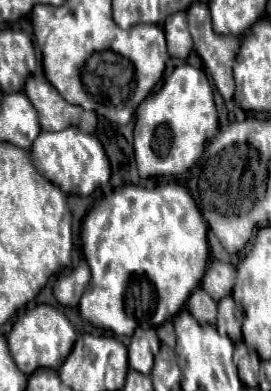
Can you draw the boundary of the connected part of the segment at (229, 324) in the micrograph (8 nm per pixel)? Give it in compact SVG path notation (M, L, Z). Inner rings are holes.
M224 296L224 300L218 302L217 330L221 335L227 335L234 342L242 340L240 332L242 320L236 316L236 302L232 296Z

